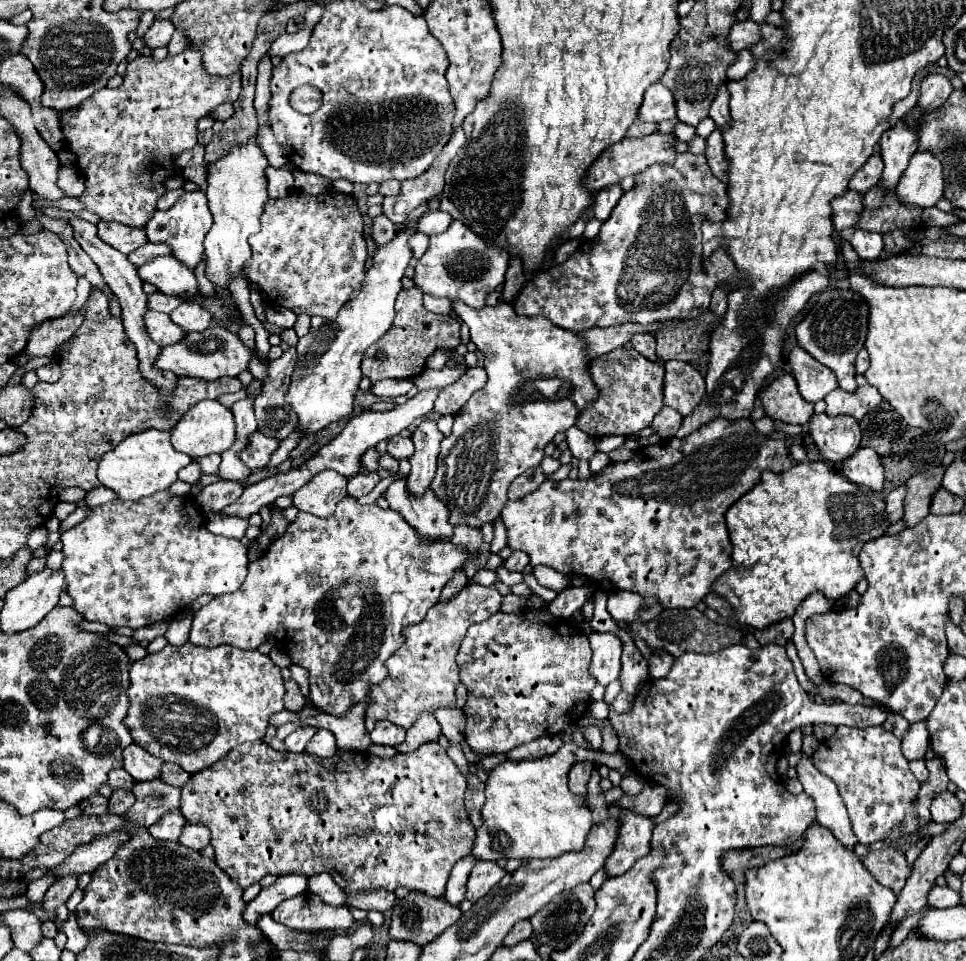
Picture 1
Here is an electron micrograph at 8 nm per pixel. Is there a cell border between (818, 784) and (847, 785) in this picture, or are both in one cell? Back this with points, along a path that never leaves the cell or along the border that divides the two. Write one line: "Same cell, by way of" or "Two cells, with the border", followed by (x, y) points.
Two cells, with the border (811, 757), (814, 766), (836, 783), (838, 792), (842, 797), (843, 803), (846, 805), (852, 830), (858, 837), (859, 842)

